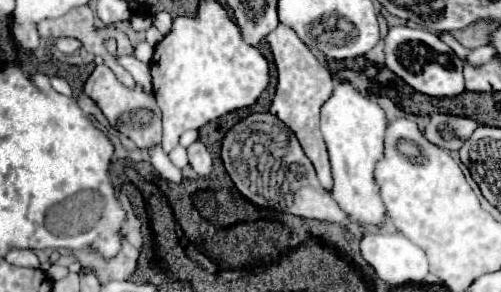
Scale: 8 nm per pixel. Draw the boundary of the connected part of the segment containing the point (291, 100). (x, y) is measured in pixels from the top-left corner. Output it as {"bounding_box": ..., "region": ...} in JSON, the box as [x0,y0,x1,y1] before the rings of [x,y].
{"bounding_box":[266,24,334,192],"region":[[[280,24],[278,28],[274,28],[266,36],[266,42],[272,50],[274,64],[278,68],[278,86],[276,86],[276,96],[272,100],[272,106],[270,106],[270,114],[276,116],[278,120],[282,120],[296,134],[298,142],[302,144],[302,150],[306,152],[306,156],[312,160],[312,164],[316,168],[320,184],[330,192],[330,186],[334,184],[334,180],[332,180],[326,144],[320,134],[318,116],[320,116],[320,106],[332,94],[334,80],[332,80],[330,72],[318,62],[318,58],[308,50],[308,46],[288,26]]]}

